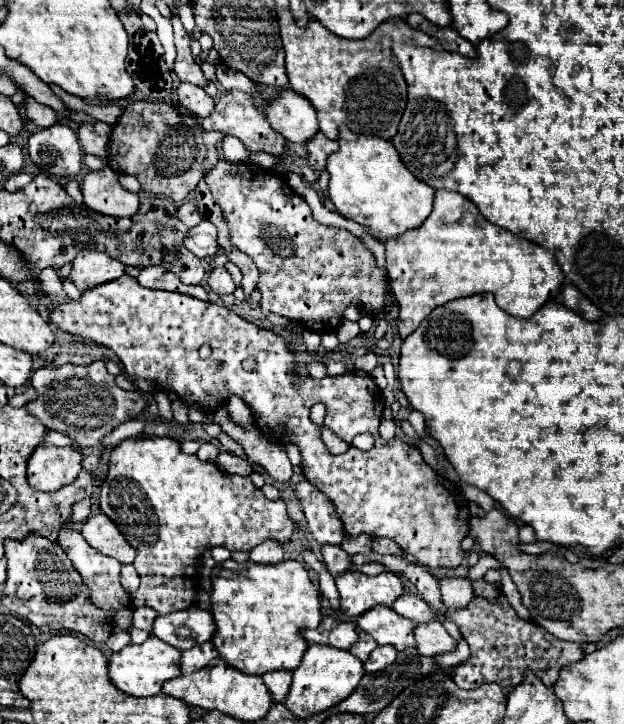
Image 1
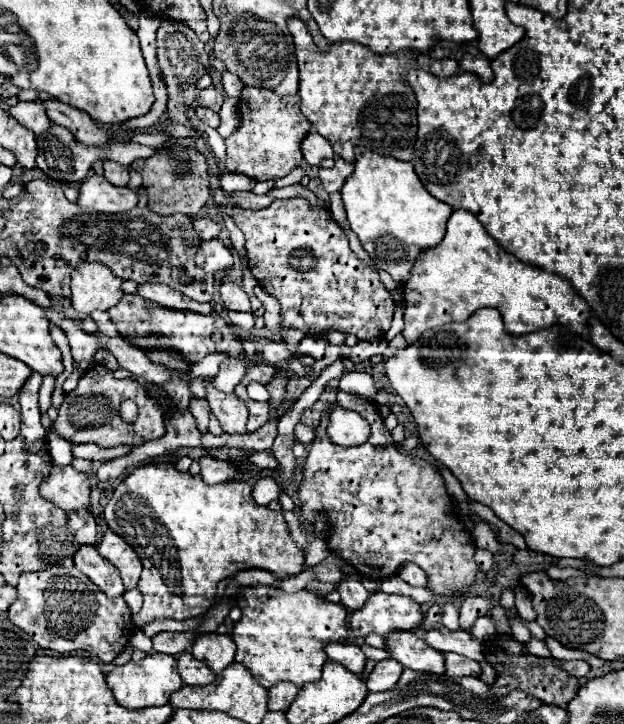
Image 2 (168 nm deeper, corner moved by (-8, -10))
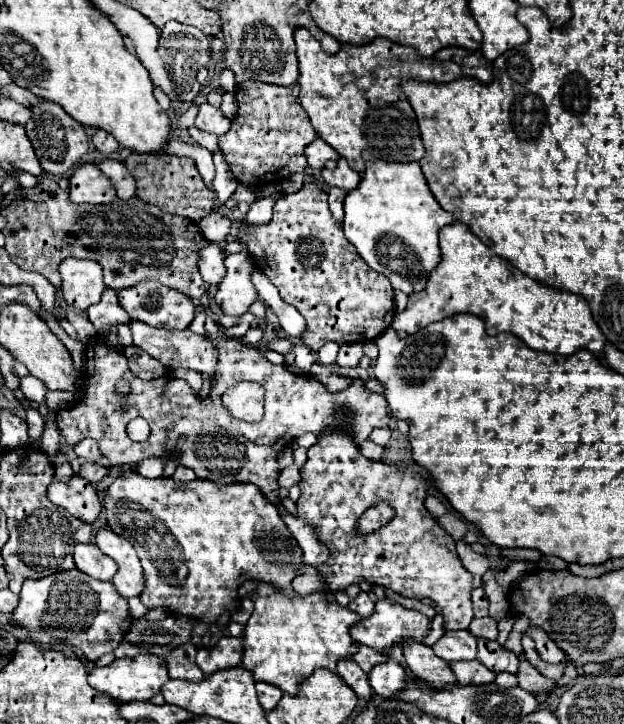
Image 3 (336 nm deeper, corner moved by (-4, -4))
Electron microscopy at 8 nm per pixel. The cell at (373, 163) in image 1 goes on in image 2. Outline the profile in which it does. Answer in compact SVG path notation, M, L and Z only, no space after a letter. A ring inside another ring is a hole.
M366 148L356 150L354 174L342 188L342 200L352 232L368 252L378 270L386 270L394 282L406 284L418 256L440 244L446 222L454 212L448 204L436 200L420 182L412 162L392 160Z

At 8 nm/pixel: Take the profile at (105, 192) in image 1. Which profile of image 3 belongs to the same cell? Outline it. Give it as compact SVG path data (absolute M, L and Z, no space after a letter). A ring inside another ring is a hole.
M82 164L70 178L70 200L76 204L108 204L116 200L116 190L96 164Z

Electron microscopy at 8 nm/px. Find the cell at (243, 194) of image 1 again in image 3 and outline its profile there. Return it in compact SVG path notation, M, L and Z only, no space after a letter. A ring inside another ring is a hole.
M304 184L298 192L282 196L274 206L270 224L242 224L238 228L238 240L246 244L248 254L252 254L254 266L264 272L278 288L280 298L292 304L304 316L308 324L304 342L310 350L320 350L324 342L330 340L338 344L368 342L390 328L394 316L394 298L390 296L392 288L388 278L366 266L360 254L356 254L356 248L344 238L342 222L334 220L328 210L328 194L316 184Z

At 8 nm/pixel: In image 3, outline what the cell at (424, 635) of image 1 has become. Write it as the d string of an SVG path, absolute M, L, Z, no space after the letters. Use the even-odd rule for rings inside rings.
M478 660L452 662L450 668L456 674L456 678L458 678L460 684L488 684L488 682L494 682L494 672L488 670Z

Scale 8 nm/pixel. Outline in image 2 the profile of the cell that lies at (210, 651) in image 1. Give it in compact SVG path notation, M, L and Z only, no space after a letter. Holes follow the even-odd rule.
M190 652L178 656L176 668L180 678L188 686L204 686L214 680L214 672L210 672L210 668L204 668L204 664L200 664L200 660L196 660Z

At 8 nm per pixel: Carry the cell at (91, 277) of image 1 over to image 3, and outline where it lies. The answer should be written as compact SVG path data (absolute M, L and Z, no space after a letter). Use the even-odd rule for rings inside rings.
M66 258L60 264L60 276L64 300L78 312L86 312L92 304L98 304L106 290L102 266L92 260Z

